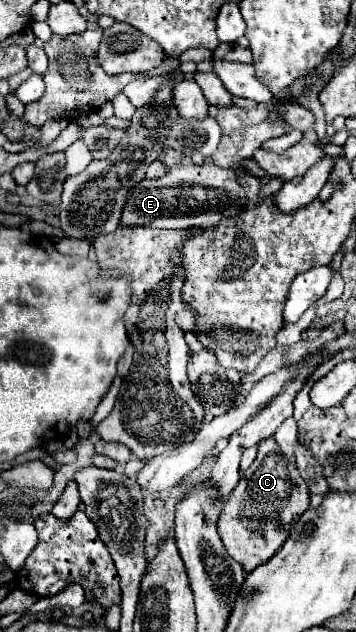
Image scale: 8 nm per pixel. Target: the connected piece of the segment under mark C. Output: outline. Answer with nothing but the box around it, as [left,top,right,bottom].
[217,437,309,571]

